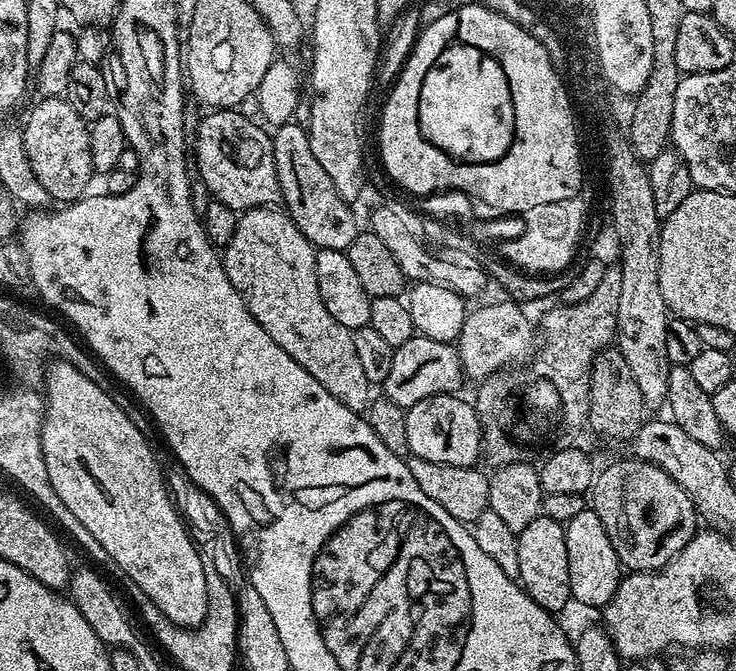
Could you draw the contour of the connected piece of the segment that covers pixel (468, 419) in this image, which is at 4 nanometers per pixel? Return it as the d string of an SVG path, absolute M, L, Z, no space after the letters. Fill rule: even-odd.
M441 394L422 398L414 406L406 410L406 442L408 451L418 458L426 458L426 462L442 462L446 466L473 467L481 459L481 432L478 414L471 403L459 400L456 394Z

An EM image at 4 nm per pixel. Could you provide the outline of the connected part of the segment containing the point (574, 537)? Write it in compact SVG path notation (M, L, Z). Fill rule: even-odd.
M586 506L564 524L564 537L566 562L570 566L572 600L575 603L585 604L588 608L603 609L618 590L622 579L622 565L606 534L606 526L602 526L602 518L598 518L598 514Z

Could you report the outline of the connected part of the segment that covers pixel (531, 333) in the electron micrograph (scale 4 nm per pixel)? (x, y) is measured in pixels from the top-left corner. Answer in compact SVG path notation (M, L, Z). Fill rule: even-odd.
M507 300L502 303L481 305L480 309L469 311L464 318L462 330L456 341L461 371L468 379L482 382L504 367L526 361L538 346L538 334L519 303ZM487 377L487 378L486 378Z

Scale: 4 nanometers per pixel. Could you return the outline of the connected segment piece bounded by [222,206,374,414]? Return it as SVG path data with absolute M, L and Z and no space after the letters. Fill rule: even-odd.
M276 206L267 208L251 208L249 212L241 212L236 217L236 229L228 244L223 245L222 259L224 269L238 294L246 302L250 314L342 406L361 414L367 413L368 405L374 399L373 389L368 383L366 374L362 371L358 358L354 355L354 338L350 329L334 322L333 316L326 311L326 305L322 303L322 294L318 294L318 274L316 273L317 249L304 237L302 230L290 219L287 211Z

